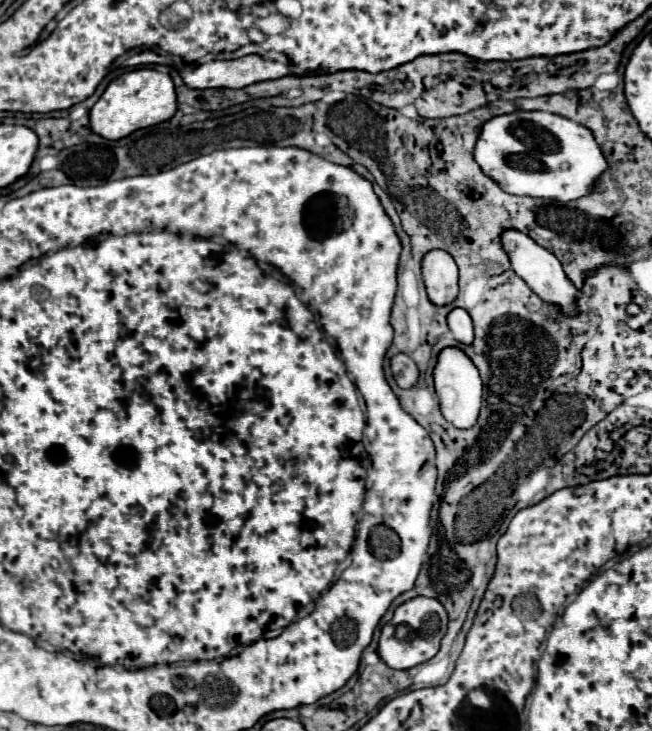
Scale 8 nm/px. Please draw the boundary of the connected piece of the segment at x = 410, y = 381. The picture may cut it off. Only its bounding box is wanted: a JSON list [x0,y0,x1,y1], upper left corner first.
[391,354,417,388]

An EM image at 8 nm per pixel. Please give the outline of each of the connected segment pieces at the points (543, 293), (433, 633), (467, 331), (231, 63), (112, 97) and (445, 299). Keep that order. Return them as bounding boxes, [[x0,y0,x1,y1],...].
[[501,230,577,314],[377,596,447,670],[447,308,473,344],[183,54,289,88],[91,68,177,140],[423,250,457,304]]

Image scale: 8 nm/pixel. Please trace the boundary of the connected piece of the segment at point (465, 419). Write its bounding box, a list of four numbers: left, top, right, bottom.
[433,346,483,428]

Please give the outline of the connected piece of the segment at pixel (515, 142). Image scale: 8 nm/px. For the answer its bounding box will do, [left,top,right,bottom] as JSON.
[473,110,607,202]

